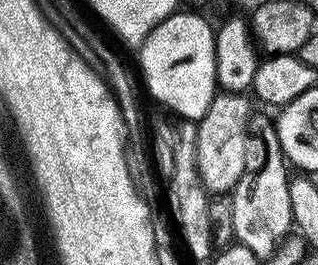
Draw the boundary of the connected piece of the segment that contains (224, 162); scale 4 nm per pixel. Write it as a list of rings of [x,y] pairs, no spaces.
[[[218,93],[198,125],[198,172],[210,195],[232,195],[245,178],[250,163],[249,125],[255,113],[255,107],[247,99],[245,94]]]

